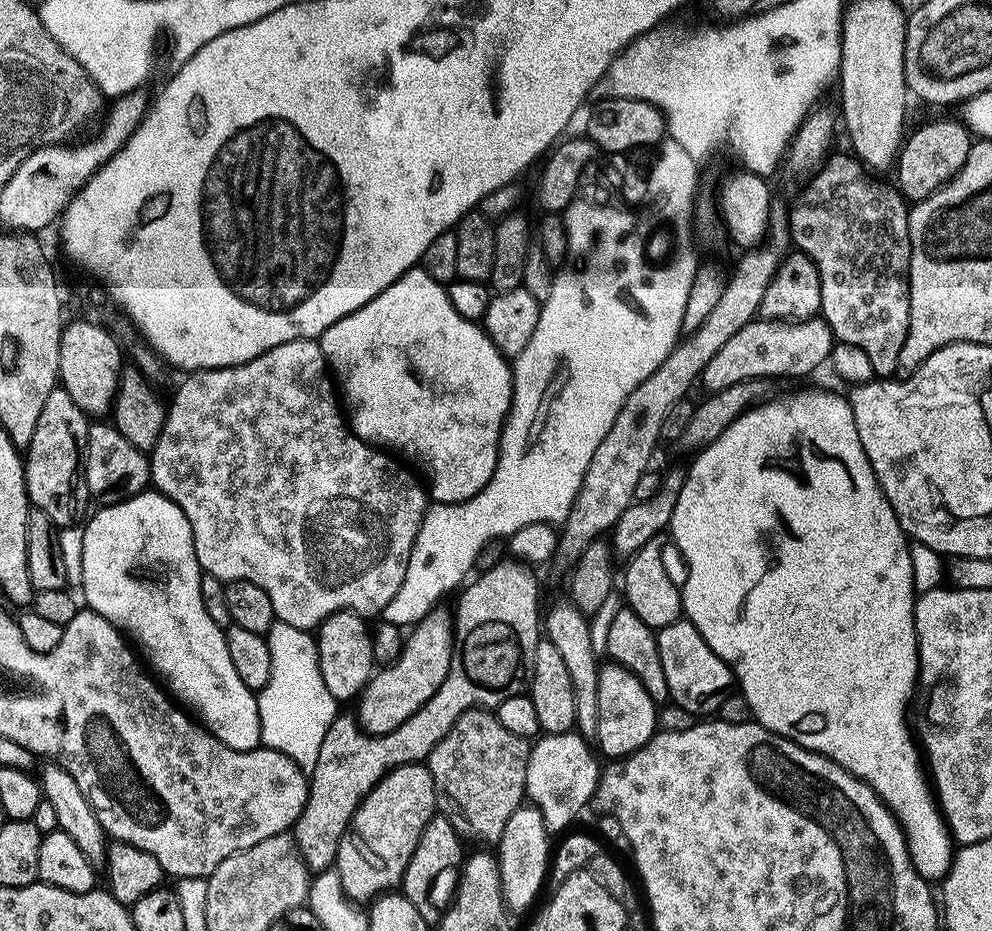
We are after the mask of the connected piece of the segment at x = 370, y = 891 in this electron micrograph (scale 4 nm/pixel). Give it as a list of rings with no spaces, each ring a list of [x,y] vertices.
[[[411,764],[390,773],[362,802],[352,820],[352,825],[342,838],[342,846],[338,850],[334,869],[341,876],[348,899],[357,905],[368,906],[385,894],[395,893],[403,885],[404,875],[410,866],[410,858],[414,858],[414,850],[418,850],[422,834],[437,815],[438,793],[428,767],[424,764]]]

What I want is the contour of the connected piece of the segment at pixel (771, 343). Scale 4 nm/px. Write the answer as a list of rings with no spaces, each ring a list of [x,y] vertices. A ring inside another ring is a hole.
[[[757,318],[738,330],[738,334],[718,350],[714,362],[706,366],[702,384],[713,394],[748,380],[800,380],[803,376],[814,375],[823,364],[825,367],[832,359],[833,347],[831,326],[823,318],[799,322]]]

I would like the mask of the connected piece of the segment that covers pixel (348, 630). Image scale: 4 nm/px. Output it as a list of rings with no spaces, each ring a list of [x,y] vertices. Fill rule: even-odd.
[[[339,612],[330,617],[318,629],[318,647],[320,650],[320,669],[326,682],[326,690],[337,702],[355,701],[374,675],[377,667],[376,647],[372,645],[373,629],[368,628],[369,621],[353,612]]]

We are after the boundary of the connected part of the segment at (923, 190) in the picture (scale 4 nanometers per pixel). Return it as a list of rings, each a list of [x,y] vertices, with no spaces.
[[[932,120],[905,139],[894,165],[894,184],[909,205],[915,206],[938,194],[966,166],[974,133],[967,124],[956,120]]]

